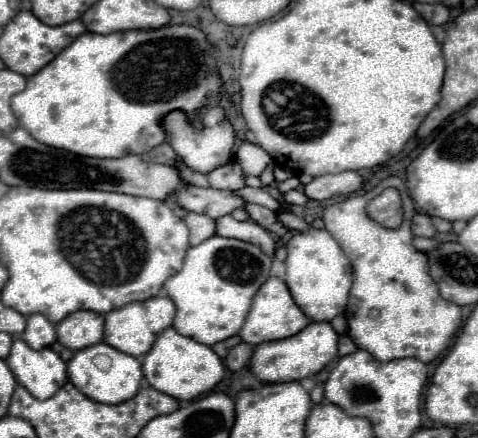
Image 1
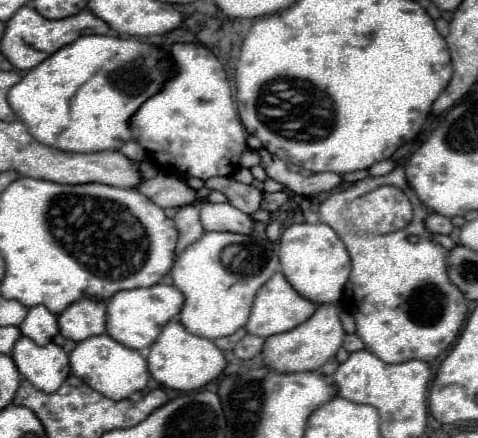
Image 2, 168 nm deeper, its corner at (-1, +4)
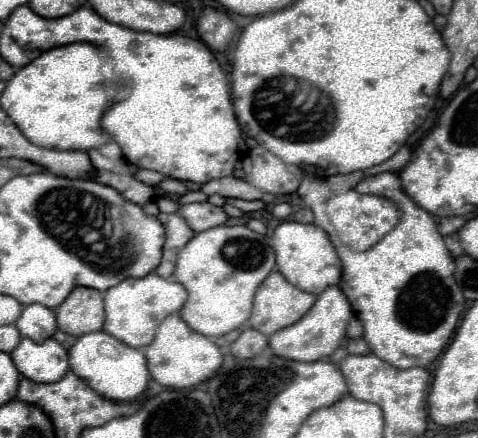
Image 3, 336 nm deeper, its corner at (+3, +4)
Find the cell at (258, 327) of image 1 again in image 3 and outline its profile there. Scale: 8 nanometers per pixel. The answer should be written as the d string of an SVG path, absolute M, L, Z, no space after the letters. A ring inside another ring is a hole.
M272 271L256 291L248 325L264 335L272 335L300 321L314 301L312 293L296 289L278 271Z

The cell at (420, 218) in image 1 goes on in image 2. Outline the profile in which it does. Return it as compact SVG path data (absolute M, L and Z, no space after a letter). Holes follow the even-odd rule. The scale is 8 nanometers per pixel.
M430 213L428 219L426 219L426 227L428 227L428 231L432 231L432 233L450 235L452 229L454 229L454 223L452 223L452 219L448 219L448 217L444 217L444 215Z

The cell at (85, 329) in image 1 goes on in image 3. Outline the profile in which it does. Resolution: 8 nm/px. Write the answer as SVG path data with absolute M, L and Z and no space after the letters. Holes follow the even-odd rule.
M76 287L68 299L56 307L56 319L58 329L74 337L100 331L104 325L102 293L88 287Z

